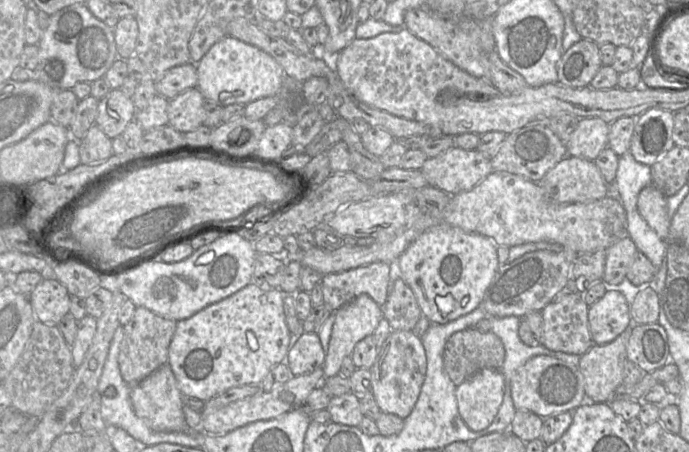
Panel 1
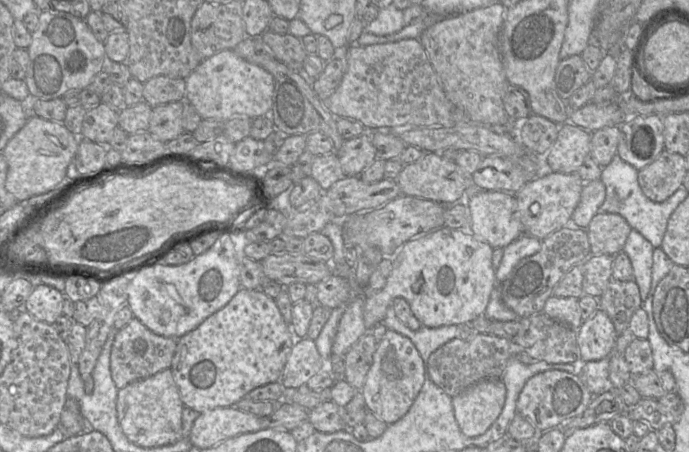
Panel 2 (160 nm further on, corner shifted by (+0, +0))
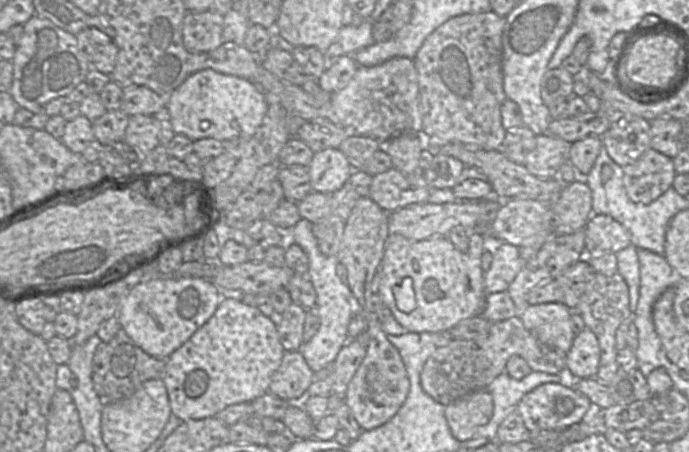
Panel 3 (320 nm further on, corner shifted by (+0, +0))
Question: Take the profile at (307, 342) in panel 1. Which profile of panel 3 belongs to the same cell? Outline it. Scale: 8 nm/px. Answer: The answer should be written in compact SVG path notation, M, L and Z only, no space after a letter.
M285 351L280 366L272 376L268 392L287 400L290 405L300 405L308 395L313 375L300 351Z

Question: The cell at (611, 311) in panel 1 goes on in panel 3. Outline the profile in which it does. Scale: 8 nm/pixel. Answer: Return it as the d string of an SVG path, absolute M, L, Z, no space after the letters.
M585 328L575 336L566 355L566 367L581 378L596 378L600 363L600 347L597 336Z

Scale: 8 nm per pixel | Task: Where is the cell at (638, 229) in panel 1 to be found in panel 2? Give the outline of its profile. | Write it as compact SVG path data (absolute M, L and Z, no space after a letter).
M632 229L621 252L630 259L643 303L651 287L654 247L642 234Z

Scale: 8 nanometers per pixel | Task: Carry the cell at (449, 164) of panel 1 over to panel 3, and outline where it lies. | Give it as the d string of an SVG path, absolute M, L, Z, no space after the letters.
M420 167L411 174L395 168L372 176L369 197L383 210L391 213L415 203L426 203L430 194Z

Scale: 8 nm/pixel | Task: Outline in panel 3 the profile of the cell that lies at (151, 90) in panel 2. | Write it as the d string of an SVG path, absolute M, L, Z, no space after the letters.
M145 86L124 88L120 110L128 116L154 115L166 107L169 95L161 95Z

